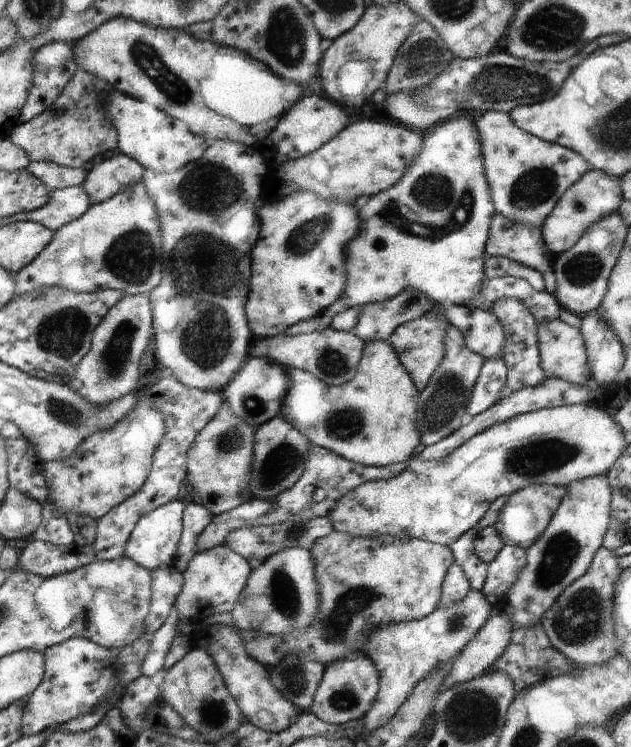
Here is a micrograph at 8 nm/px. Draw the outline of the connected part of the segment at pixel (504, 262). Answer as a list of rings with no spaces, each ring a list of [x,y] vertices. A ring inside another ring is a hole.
[[[487,257],[485,271],[486,279],[514,277],[527,280],[533,289],[545,290],[545,282],[541,272],[506,257]]]

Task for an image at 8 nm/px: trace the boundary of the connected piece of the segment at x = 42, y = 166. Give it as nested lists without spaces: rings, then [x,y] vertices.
[[[33,161],[28,168],[53,191],[77,187],[87,178],[87,170],[69,167],[60,163]]]

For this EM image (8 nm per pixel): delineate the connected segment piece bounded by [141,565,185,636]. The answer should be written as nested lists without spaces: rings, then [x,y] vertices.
[[[172,565],[149,572],[154,580],[154,595],[151,598],[150,615],[147,616],[145,630],[141,636],[158,631],[170,618],[172,607],[175,606],[175,600],[178,598],[179,592],[183,590],[185,583],[183,574]]]

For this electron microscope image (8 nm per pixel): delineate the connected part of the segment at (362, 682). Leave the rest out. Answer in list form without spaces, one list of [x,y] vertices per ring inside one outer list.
[[[360,652],[348,660],[338,659],[324,667],[310,712],[328,724],[346,724],[363,718],[374,706],[379,694],[379,669],[375,661]]]

